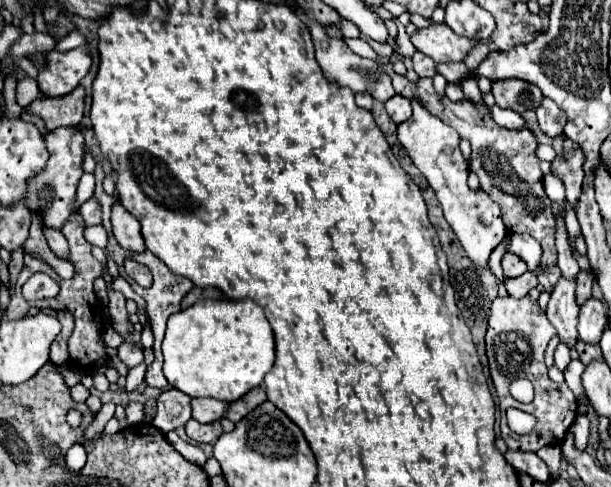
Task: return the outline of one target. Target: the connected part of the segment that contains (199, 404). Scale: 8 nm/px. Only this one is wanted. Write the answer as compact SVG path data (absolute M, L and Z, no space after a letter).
M192 398L190 406L192 406L192 418L202 424L208 424L224 416L228 402L214 400L214 398Z

